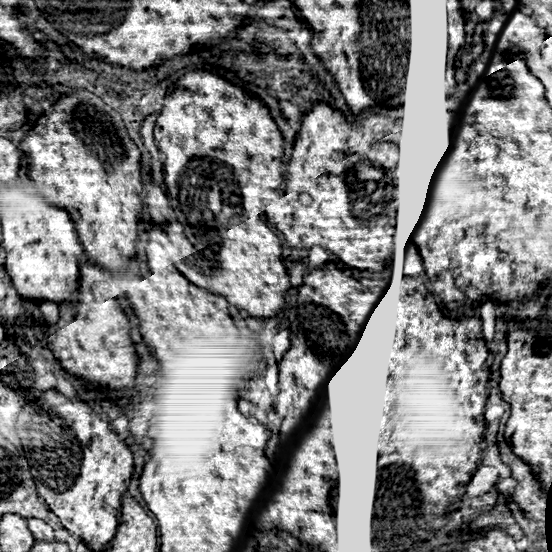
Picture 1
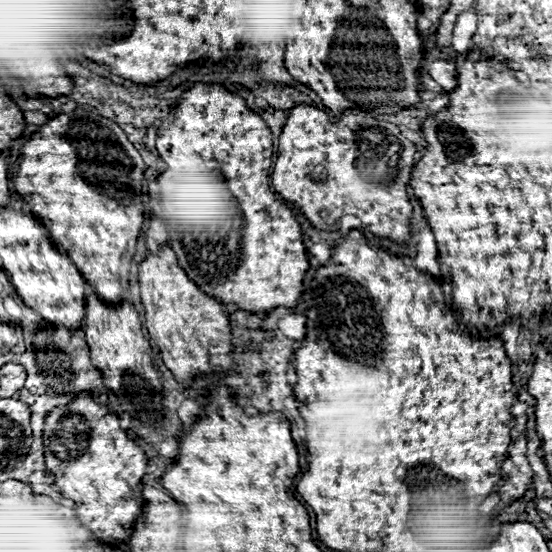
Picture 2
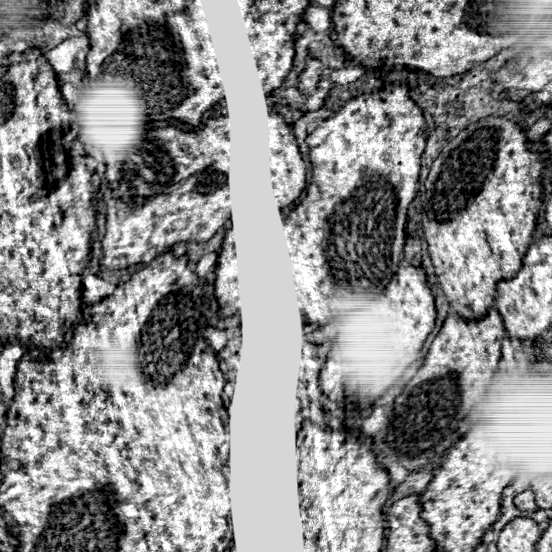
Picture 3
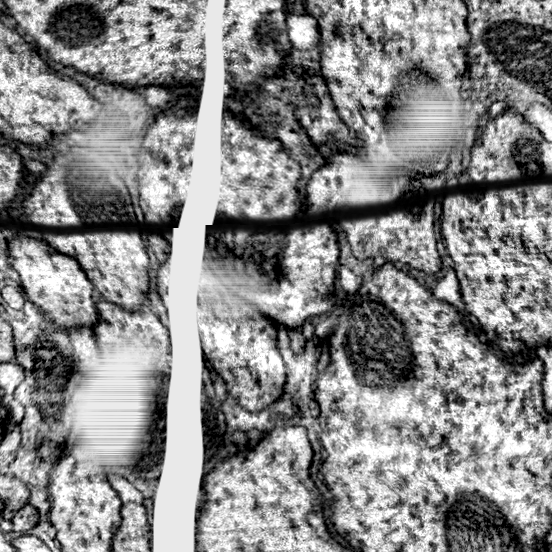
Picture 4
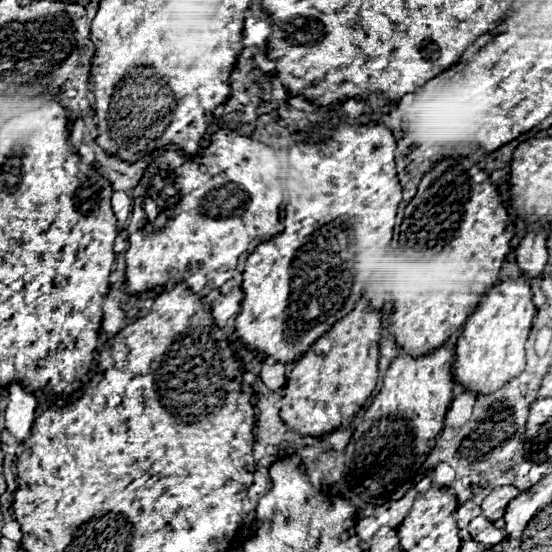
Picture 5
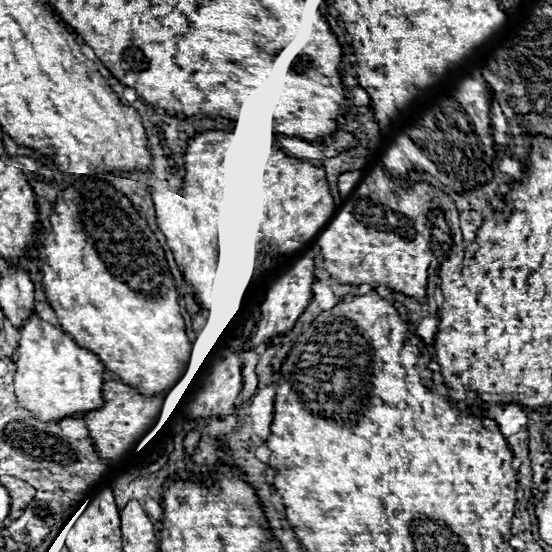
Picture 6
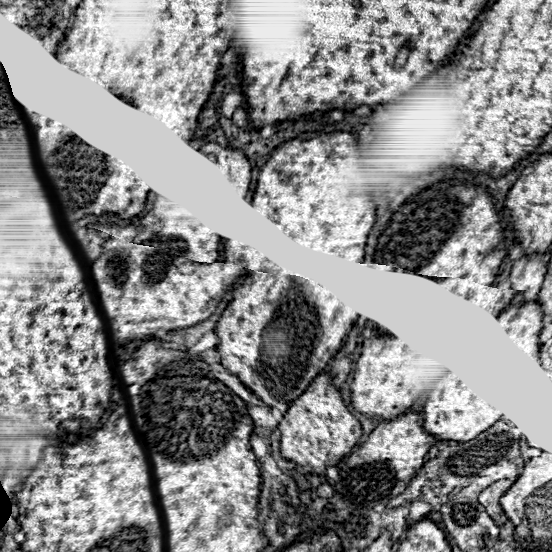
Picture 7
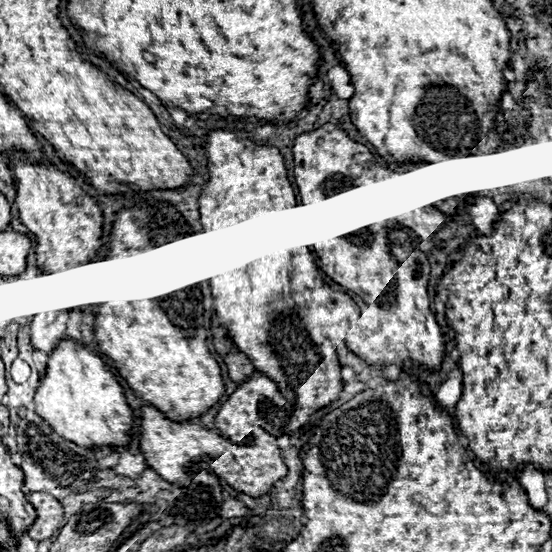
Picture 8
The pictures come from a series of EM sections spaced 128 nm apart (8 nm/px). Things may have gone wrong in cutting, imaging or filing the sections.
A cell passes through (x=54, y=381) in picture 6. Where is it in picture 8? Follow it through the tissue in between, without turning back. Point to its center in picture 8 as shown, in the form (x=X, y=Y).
(x=80, y=400)

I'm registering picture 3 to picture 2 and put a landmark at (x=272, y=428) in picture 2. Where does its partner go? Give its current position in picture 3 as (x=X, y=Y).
(x=310, y=429)

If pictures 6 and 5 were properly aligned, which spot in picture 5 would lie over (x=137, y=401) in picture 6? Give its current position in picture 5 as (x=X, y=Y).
(x=413, y=383)

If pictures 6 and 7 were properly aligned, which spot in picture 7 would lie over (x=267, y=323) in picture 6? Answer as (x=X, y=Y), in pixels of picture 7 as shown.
(x=257, y=366)

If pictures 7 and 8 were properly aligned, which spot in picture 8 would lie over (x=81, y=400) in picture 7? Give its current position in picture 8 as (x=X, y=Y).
(x=483, y=416)

